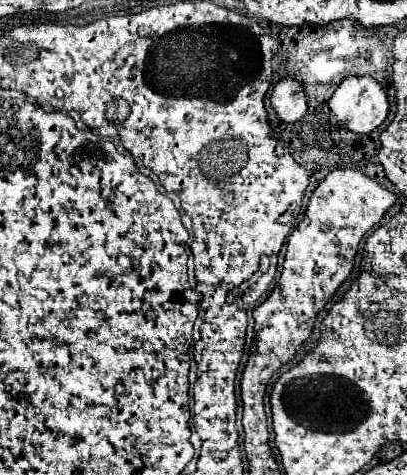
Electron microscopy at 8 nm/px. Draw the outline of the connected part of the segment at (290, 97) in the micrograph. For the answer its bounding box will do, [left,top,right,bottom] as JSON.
[270,77,308,123]

